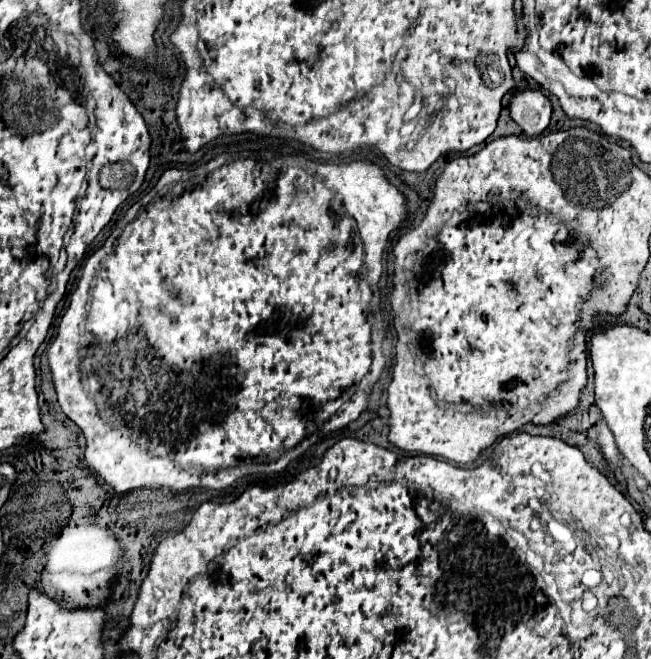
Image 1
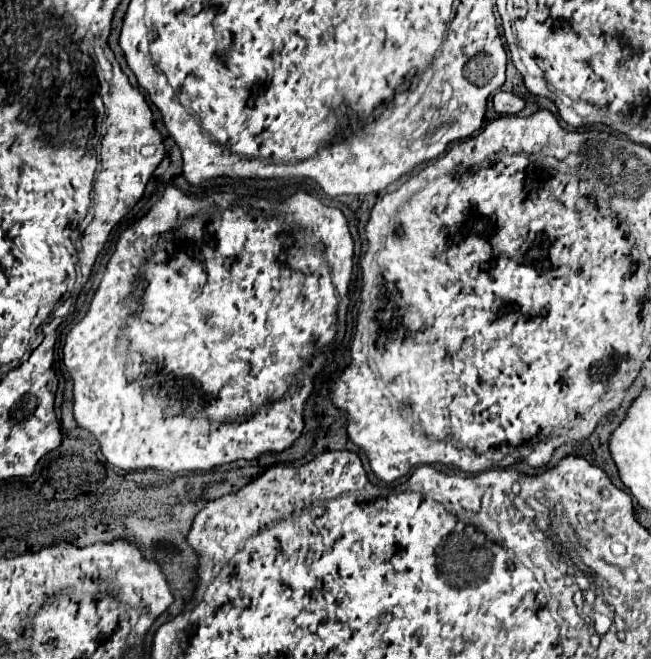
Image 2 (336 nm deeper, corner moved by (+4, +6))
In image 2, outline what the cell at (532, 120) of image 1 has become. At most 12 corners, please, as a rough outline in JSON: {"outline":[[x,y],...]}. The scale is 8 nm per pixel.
{"outline":[[497,92],[493,108],[499,116],[519,114],[523,98],[511,92]]}

